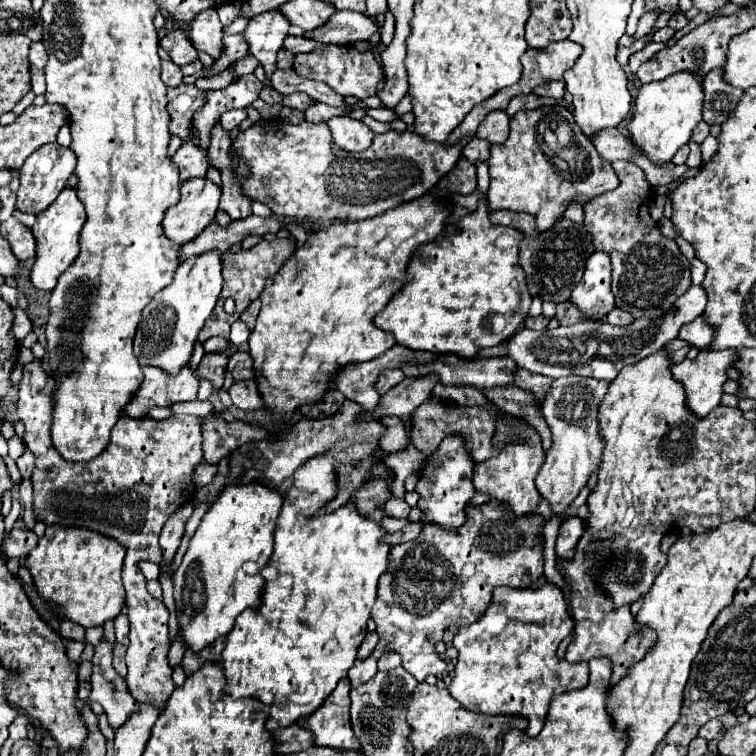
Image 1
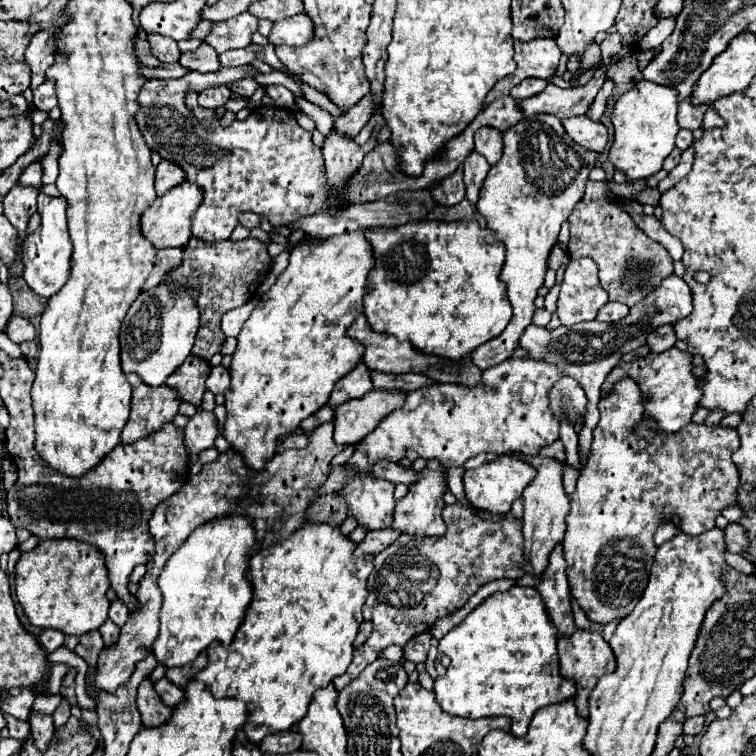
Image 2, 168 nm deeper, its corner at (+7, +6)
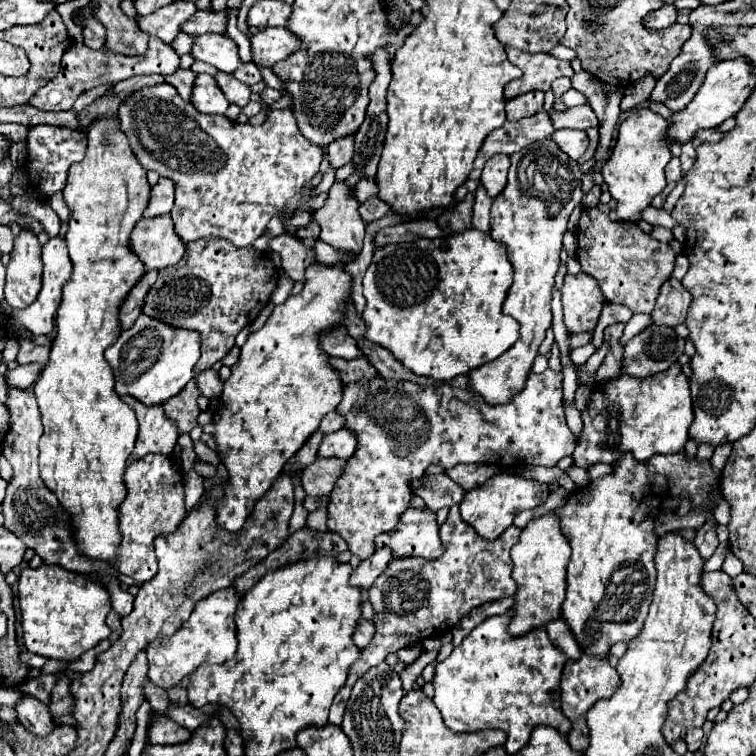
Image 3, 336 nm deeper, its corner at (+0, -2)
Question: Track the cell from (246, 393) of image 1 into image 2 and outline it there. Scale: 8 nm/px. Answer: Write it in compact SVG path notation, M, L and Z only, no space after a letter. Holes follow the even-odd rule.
M214 366L208 380L206 380L208 390L212 390L214 394L226 394L230 388L230 372L224 366Z

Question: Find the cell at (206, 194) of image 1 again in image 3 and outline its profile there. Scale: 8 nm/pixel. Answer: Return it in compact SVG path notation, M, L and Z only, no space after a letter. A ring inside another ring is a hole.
M169 214L139 220L131 232L129 248L147 270L163 270L173 266L185 254L185 244L175 234Z

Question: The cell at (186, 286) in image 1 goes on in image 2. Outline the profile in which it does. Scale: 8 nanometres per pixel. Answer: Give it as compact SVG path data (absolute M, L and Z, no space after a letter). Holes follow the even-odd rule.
M168 284L140 292L120 328L120 356L126 374L136 372L148 386L160 386L186 360L198 332L200 312L196 308L196 296L196 288L178 286L174 292Z

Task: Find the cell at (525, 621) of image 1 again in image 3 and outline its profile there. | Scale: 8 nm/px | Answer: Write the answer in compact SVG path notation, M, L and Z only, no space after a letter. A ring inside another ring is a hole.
M507 612L505 616L487 618L475 630L471 630L469 636L463 638L461 646L453 648L447 660L437 664L435 678L433 678L433 688L435 688L433 702L439 708L445 726L451 732L461 734L461 732L477 732L487 728L503 730L507 734L505 752L515 754L519 748L523 748L529 742L533 728L551 726L561 734L569 734L571 722L563 716L559 704L559 682L567 658L563 656L561 650L557 650L549 642L545 628L535 628L535 632L527 632L525 636L513 638L511 634L507 634L509 620L511 620L511 612Z

